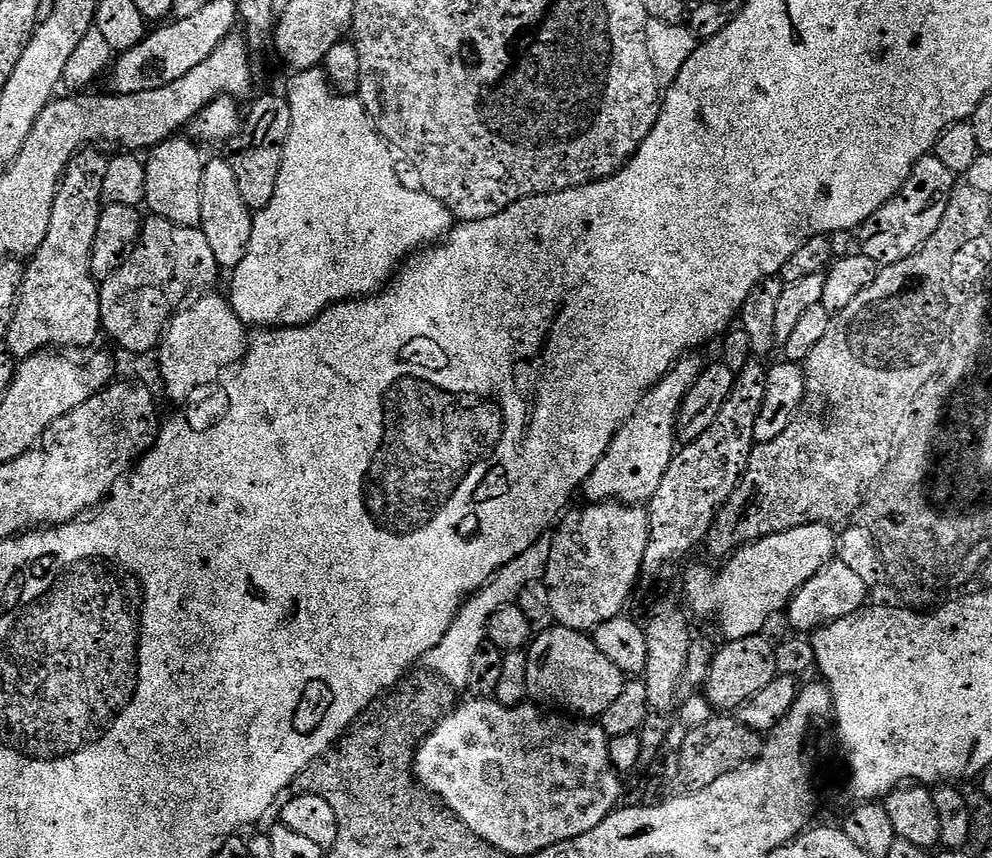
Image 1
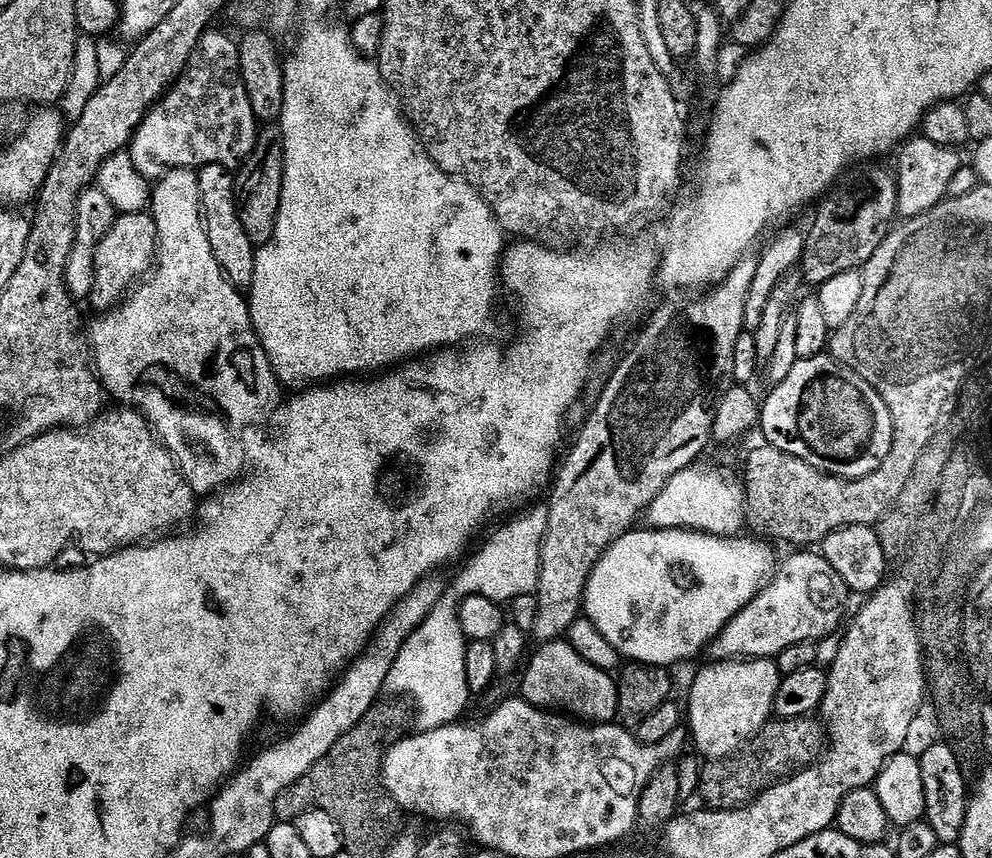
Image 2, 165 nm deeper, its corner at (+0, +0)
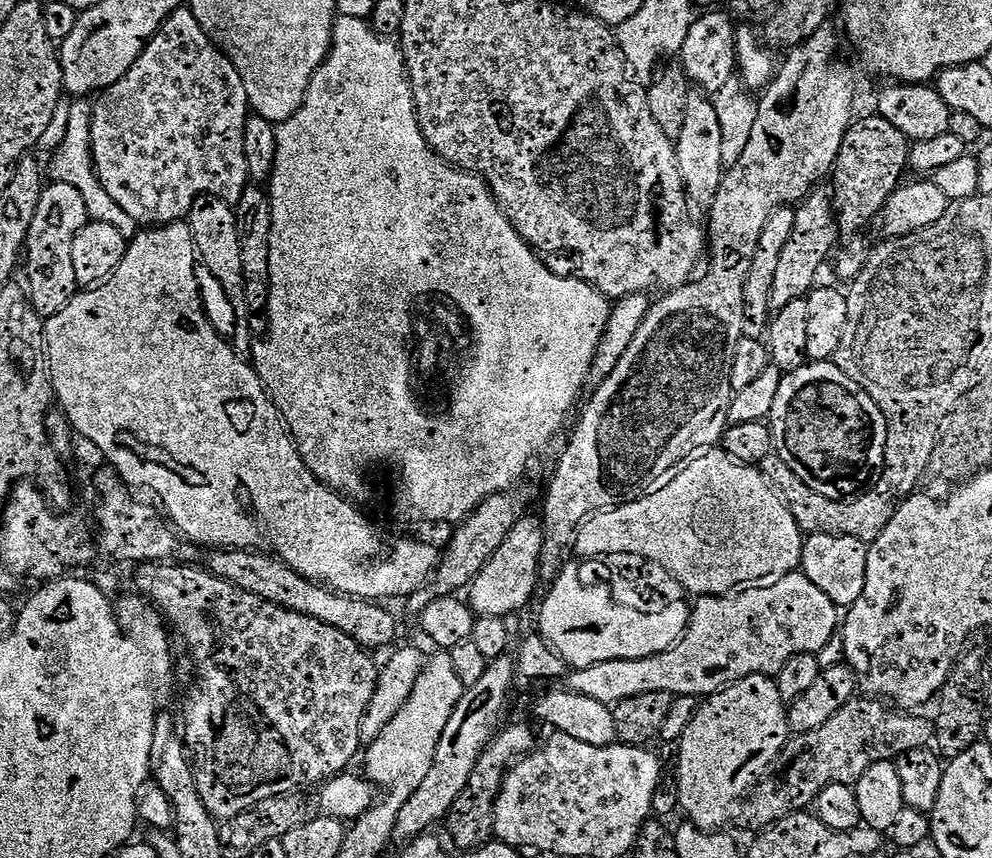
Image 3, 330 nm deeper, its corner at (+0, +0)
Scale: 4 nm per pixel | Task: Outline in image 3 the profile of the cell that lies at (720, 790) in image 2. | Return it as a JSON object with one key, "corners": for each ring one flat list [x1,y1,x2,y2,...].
{"corners":[[868,694,853,696,825,724,789,739,780,753,780,777,772,788,772,801,749,799,743,805,745,822,755,830,769,828,790,813,803,812,815,805,827,784,855,785,880,760,895,761,915,747,931,745,936,725,918,713]]}

